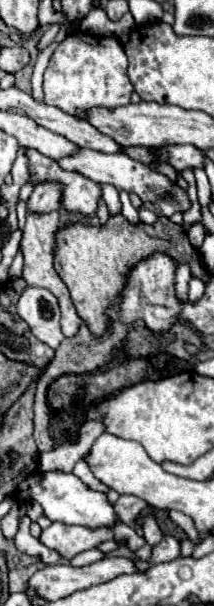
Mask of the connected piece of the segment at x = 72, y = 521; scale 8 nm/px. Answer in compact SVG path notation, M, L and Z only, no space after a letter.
M61 471L45 473L43 479L39 479L37 473L29 475L17 487L17 499L27 501L27 497L37 499L41 503L45 515L51 521L61 521L65 525L81 525L81 527L89 527L89 529L99 529L99 527L115 527L115 523L119 523L119 519L115 515L115 509L107 501L105 493L93 491L79 477L67 475L67 473L61 473Z

